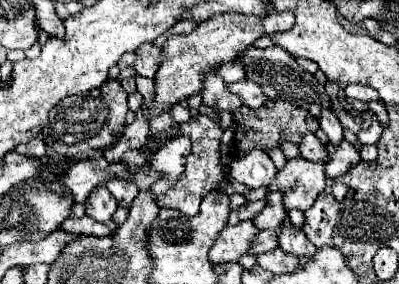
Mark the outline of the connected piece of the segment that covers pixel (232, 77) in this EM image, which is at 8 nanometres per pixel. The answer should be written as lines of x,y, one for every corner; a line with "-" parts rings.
223,63
217,73
225,79
225,83
235,83
245,79
245,69
239,63

